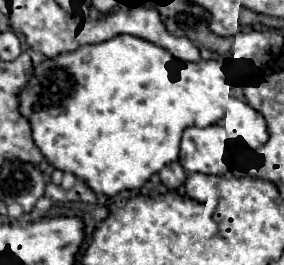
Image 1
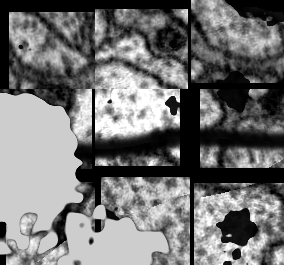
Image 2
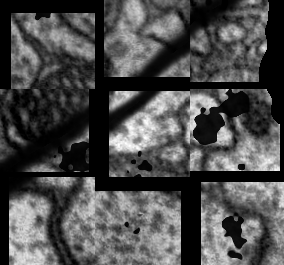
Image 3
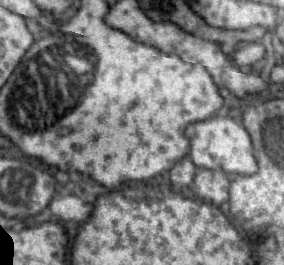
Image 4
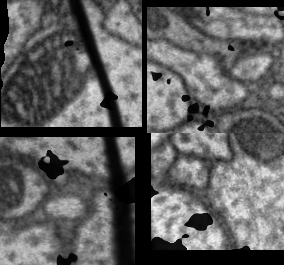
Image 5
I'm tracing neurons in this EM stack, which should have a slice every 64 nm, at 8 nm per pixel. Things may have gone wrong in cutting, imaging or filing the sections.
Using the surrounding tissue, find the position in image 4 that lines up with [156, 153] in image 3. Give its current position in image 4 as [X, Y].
[168, 173]

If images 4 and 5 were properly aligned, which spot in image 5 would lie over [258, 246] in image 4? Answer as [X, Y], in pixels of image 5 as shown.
[239, 230]

